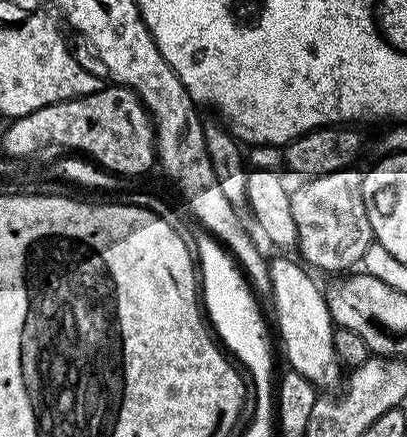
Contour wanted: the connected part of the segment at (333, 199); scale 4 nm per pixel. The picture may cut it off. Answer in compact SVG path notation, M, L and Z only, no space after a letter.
M343 169L310 177L299 184L291 191L290 205L297 227L300 259L310 267L338 274L356 267L374 241L374 224L369 220L362 171Z

